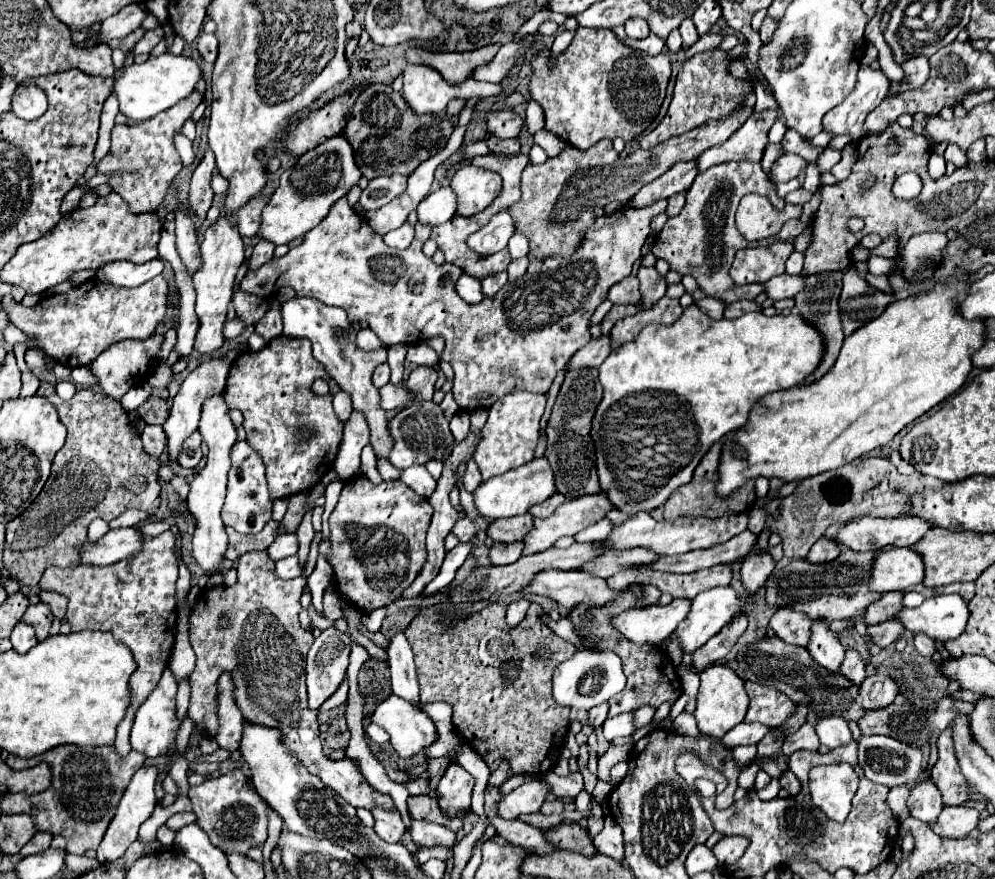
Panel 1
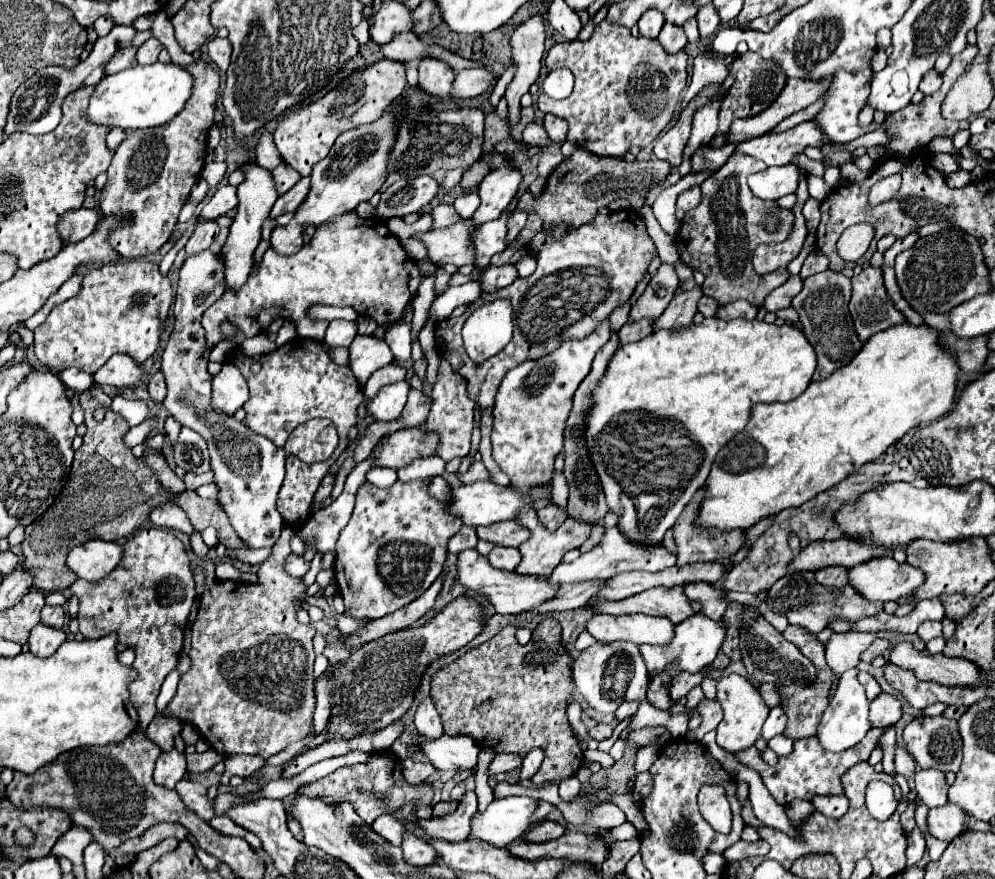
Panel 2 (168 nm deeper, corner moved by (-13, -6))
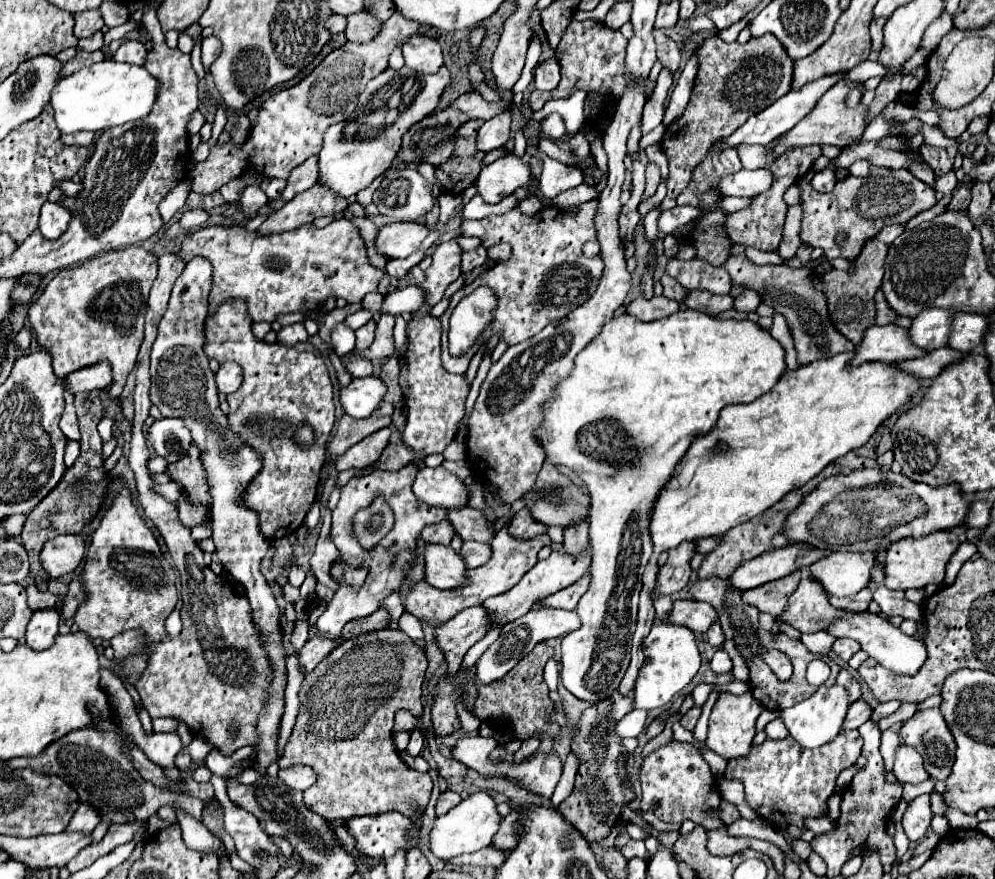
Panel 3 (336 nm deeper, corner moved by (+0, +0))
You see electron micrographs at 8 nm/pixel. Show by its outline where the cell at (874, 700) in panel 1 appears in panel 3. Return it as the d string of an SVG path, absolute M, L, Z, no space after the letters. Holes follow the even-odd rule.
M863 699L851 703L849 713L847 713L847 717L845 717L845 727L843 727L843 729L859 729L865 721L871 719L871 713L873 713L873 709L871 709L869 703L865 703Z

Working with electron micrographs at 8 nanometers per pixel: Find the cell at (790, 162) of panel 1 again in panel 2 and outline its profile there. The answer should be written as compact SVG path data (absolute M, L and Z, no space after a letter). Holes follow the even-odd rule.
M768 167L760 173L750 175L750 189L758 199L778 199L782 195L794 193L798 187L798 167Z

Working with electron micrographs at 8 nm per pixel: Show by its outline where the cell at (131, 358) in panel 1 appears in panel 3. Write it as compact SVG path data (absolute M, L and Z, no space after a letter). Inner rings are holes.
M101 361L91 367L83 367L83 369L69 373L67 381L69 381L71 393L77 393L77 391L87 393L91 389L103 389L113 381L113 367L111 363Z

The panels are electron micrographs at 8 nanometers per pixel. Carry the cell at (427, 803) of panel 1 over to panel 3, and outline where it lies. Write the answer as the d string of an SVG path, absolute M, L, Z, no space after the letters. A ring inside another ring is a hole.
M453 791L441 793L439 799L437 799L437 805L435 805L437 817L439 817L439 815L445 815L445 813L447 813L449 809L453 809L459 801L461 801L461 795L459 795L459 793L453 793Z

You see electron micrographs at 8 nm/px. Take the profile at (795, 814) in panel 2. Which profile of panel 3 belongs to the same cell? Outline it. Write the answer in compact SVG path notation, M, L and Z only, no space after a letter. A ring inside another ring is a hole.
M827 817L806 818L804 824L807 829L813 831L816 835L821 835L831 831L834 827L833 821Z

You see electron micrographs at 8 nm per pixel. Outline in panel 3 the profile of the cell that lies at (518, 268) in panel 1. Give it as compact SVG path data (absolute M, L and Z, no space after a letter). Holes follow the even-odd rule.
M501 243L501 245L495 245L495 247L491 247L491 249L489 249L489 259L491 259L493 263L509 261L509 257L511 257L511 245Z

